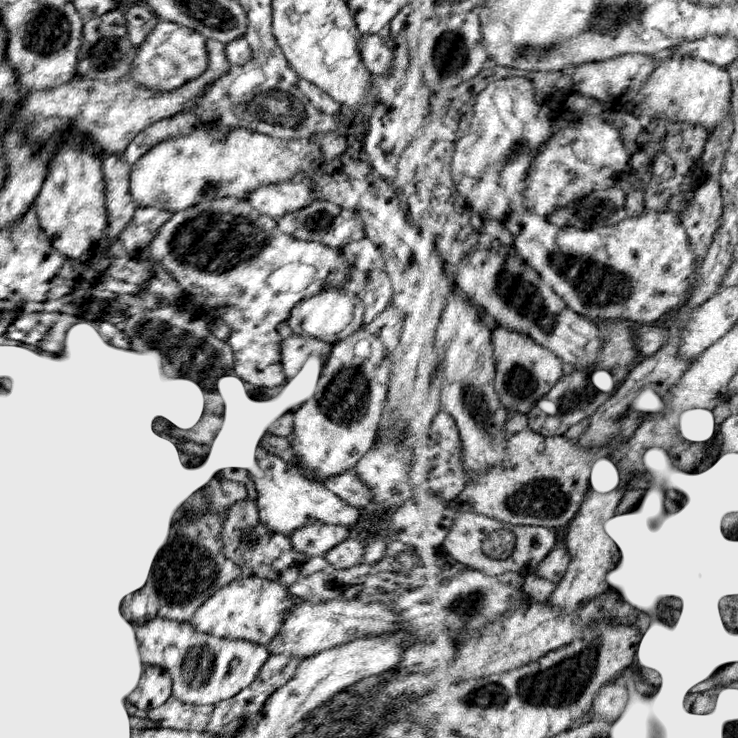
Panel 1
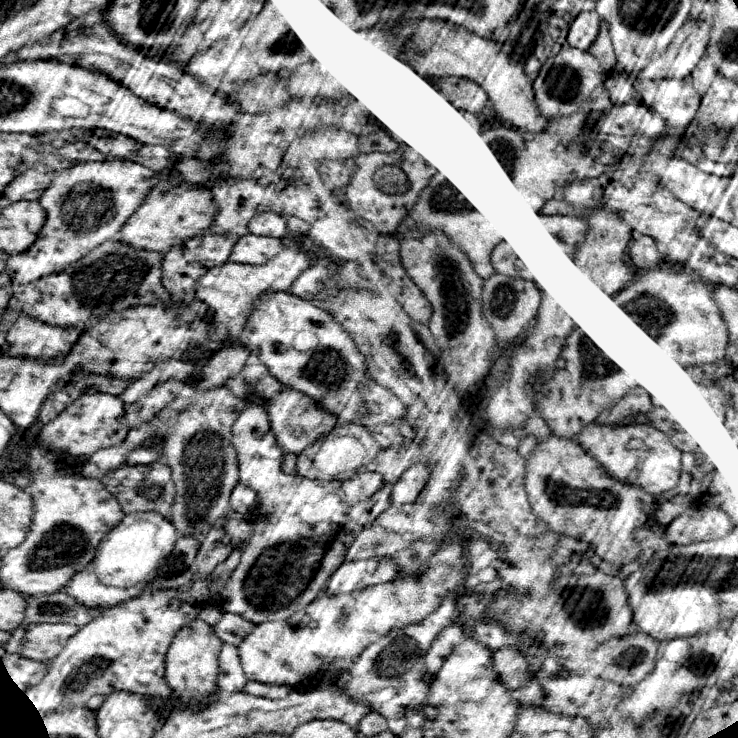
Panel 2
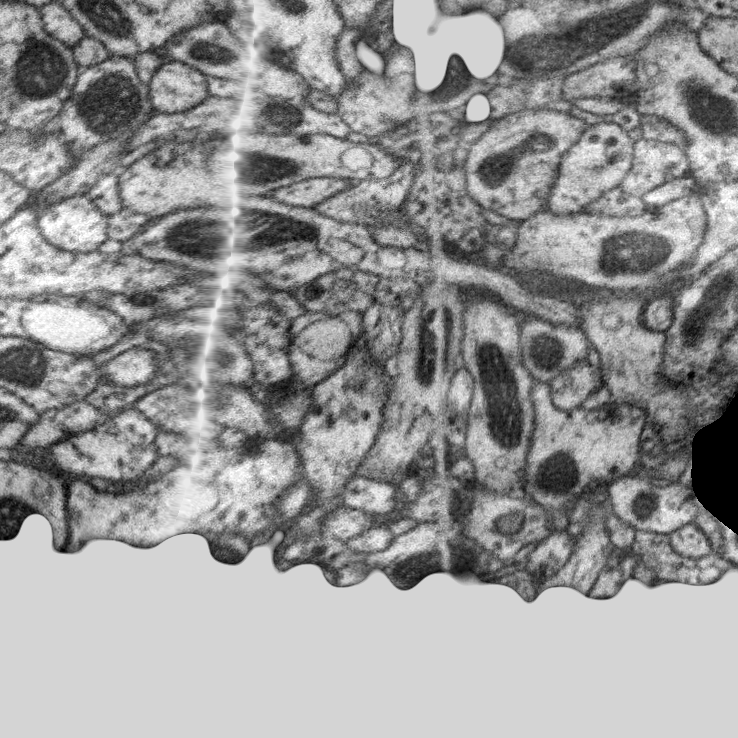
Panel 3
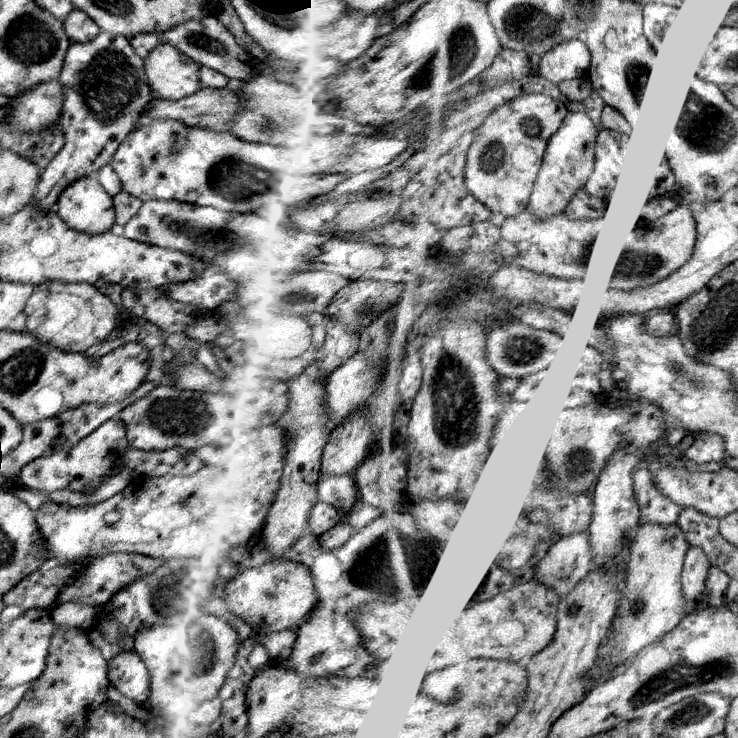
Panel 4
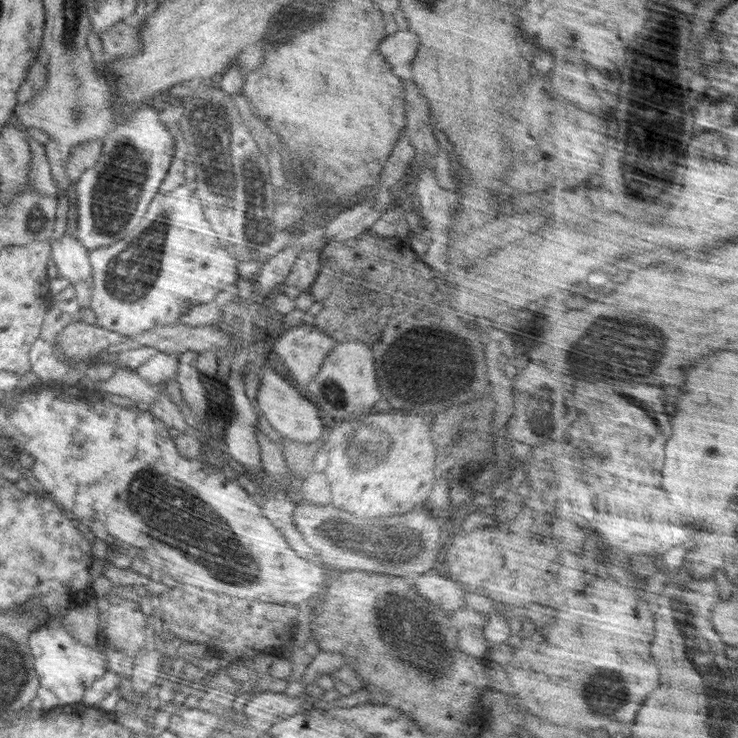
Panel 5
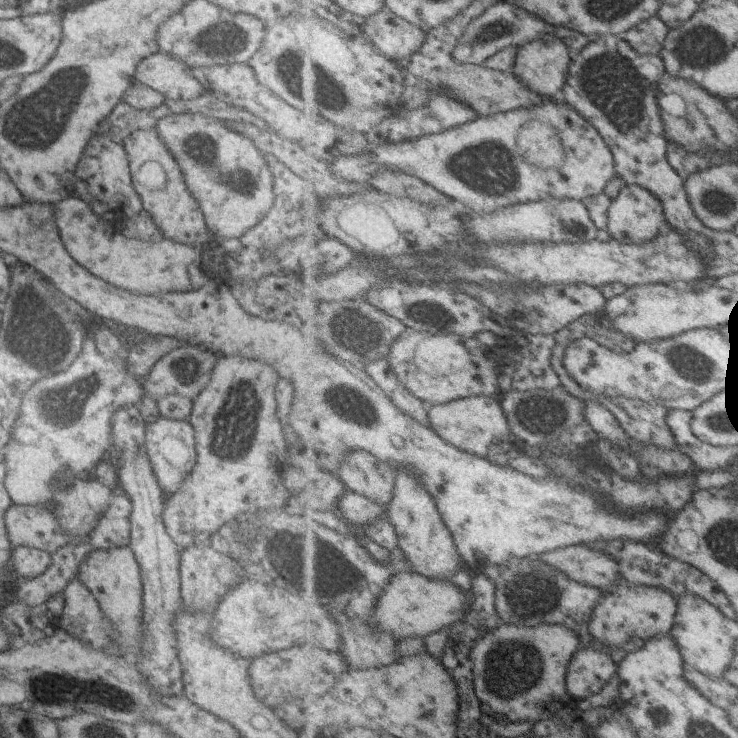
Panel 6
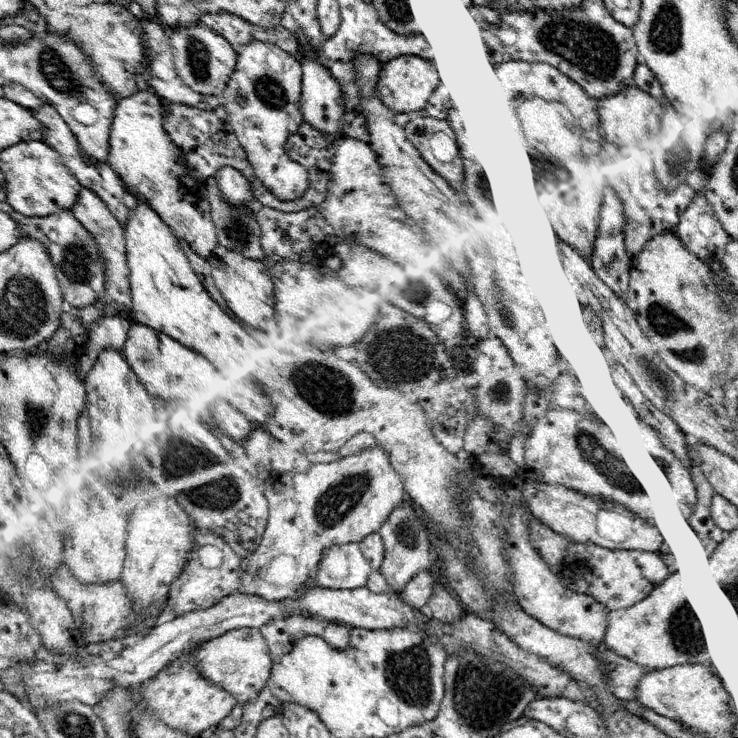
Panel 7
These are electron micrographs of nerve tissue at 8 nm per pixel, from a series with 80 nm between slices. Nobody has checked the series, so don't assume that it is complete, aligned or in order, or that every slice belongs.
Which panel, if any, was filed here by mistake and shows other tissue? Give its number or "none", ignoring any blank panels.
5

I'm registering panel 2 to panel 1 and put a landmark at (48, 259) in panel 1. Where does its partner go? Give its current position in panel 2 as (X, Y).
(156, 640)

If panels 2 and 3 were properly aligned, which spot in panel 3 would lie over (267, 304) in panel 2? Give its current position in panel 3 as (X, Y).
(330, 466)

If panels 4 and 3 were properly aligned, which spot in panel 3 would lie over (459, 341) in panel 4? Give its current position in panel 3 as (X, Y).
(500, 343)

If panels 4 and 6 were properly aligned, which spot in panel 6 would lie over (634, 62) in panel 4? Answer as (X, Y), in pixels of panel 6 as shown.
(74, 71)

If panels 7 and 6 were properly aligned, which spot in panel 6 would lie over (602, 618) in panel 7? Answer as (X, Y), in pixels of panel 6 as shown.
(67, 205)

